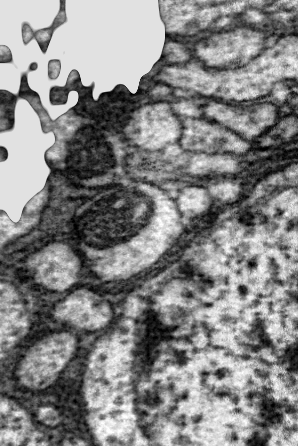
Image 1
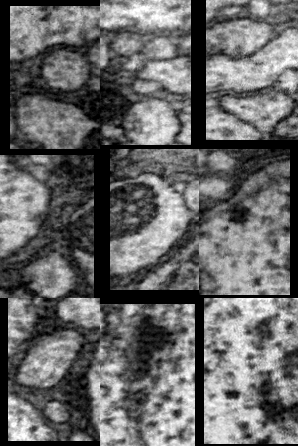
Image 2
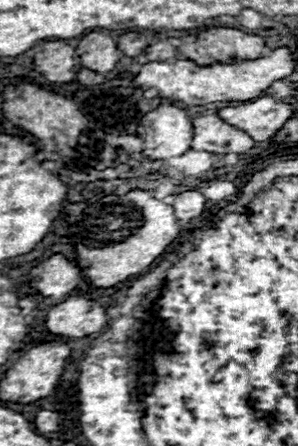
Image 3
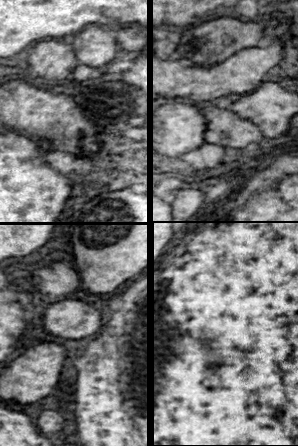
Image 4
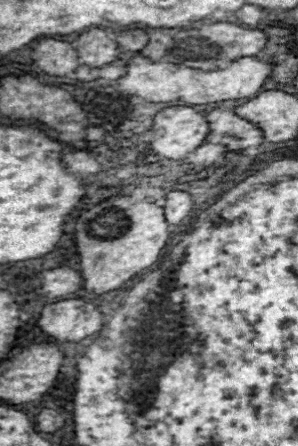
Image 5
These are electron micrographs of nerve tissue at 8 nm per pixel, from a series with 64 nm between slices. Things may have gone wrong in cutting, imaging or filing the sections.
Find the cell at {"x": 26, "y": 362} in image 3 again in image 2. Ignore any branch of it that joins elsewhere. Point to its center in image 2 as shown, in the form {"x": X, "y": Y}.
{"x": 47, "y": 363}

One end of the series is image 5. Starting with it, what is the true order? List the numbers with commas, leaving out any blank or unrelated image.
5, 4, 3, 2, 1

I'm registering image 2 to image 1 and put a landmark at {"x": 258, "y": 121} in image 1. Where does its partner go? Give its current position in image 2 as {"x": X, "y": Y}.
{"x": 265, "y": 112}

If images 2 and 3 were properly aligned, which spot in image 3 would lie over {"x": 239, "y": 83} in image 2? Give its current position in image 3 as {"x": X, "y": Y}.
{"x": 231, "y": 93}

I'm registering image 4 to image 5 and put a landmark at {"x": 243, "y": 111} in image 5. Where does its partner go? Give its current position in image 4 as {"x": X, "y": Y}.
{"x": 245, "y": 105}

